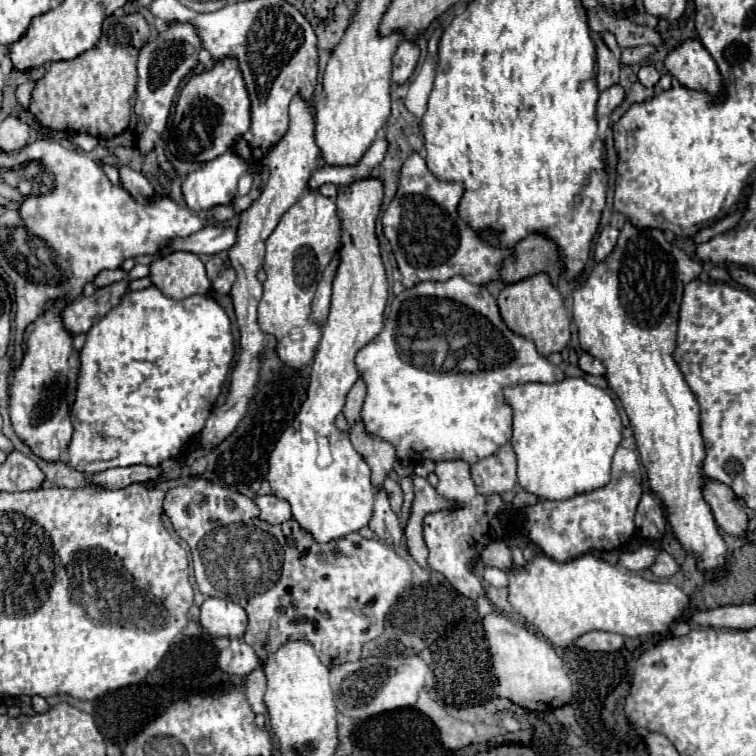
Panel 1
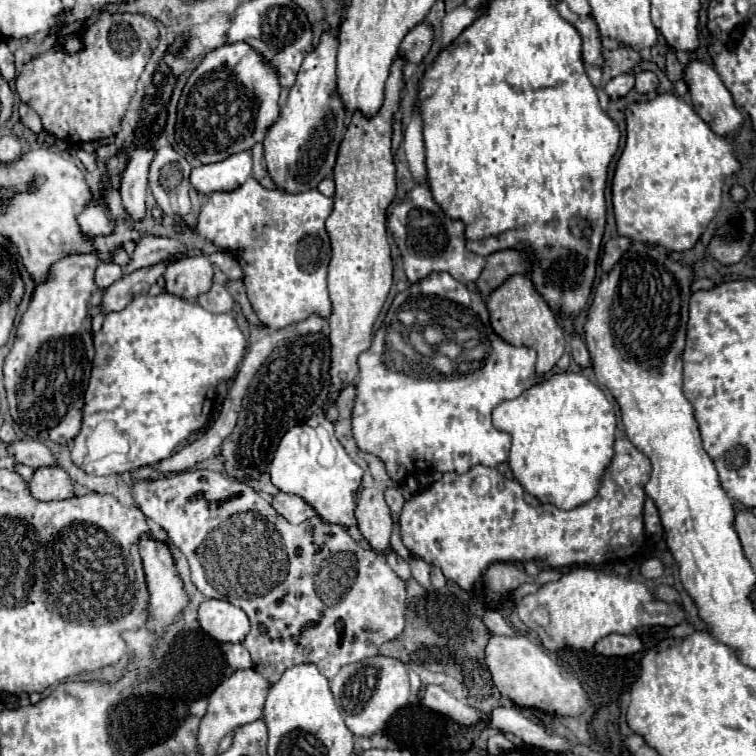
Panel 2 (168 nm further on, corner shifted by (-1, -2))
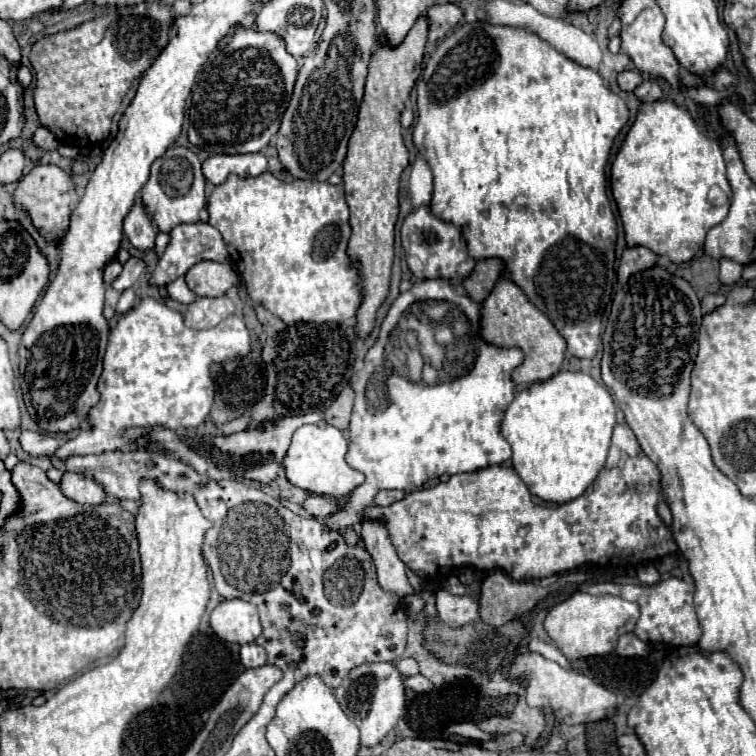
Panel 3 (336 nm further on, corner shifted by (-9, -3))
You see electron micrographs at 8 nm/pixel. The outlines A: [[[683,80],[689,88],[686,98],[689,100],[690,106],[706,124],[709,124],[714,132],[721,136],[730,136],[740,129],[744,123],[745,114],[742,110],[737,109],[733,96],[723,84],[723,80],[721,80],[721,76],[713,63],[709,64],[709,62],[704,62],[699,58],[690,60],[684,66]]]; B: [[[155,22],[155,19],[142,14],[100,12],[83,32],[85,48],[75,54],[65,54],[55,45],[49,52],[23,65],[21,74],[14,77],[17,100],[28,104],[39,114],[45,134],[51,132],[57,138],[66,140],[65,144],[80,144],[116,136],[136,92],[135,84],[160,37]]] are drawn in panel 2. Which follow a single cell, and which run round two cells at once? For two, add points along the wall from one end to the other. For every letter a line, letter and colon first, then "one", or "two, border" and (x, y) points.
A: one
B: one

